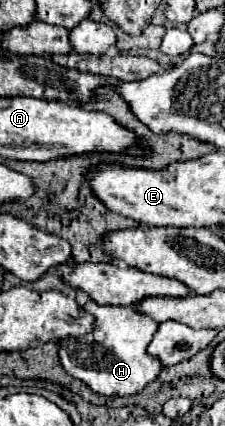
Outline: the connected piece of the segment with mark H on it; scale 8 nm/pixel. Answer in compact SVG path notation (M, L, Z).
M88 300L84 308L96 318L94 330L88 336L70 336L60 342L60 362L64 370L100 396L130 396L152 384L164 368L160 358L152 358L146 350L158 330L158 322L148 318L148 314L140 314L134 306L98 306Z

